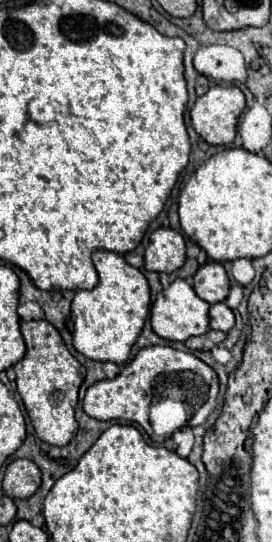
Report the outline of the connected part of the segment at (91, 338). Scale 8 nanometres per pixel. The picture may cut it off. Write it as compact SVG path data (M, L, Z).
M94 251L92 263L100 283L92 291L78 291L72 299L74 347L88 359L124 363L136 343L146 315L150 311L150 289L140 269L128 265L122 255L112 251Z

